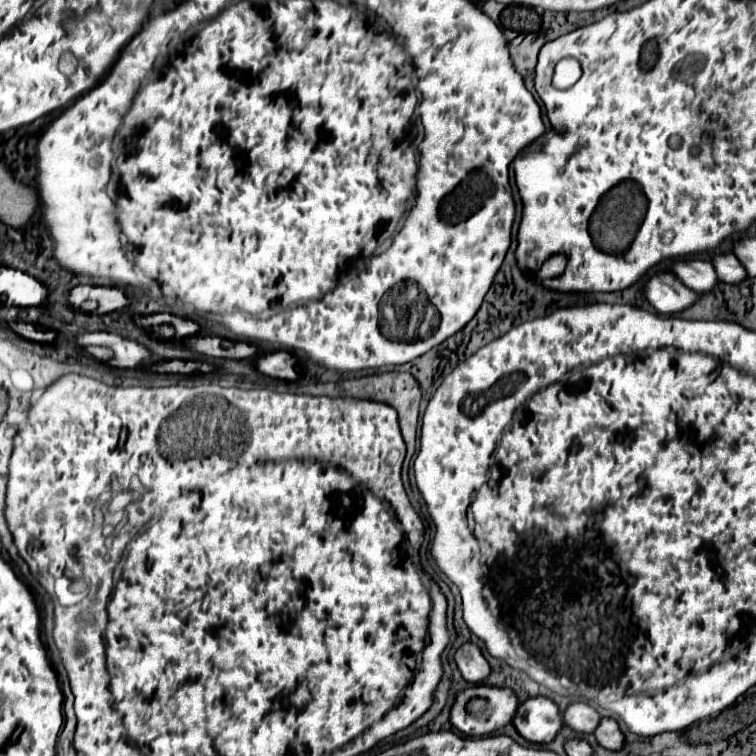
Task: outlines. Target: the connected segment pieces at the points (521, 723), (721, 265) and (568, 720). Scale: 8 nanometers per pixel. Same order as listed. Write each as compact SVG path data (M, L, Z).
M534 696L518 704L516 716L512 720L514 728L522 738L530 742L552 742L562 728L562 718L558 706L544 696Z
M718 254L712 258L712 266L718 274L718 278L722 282L728 282L728 284L736 284L740 280L744 280L744 270L740 268L740 262L734 254Z
M574 702L566 706L566 710L562 712L562 718L564 718L564 724L574 728L576 732L592 734L592 730L596 730L596 722L600 720L600 714L584 702Z

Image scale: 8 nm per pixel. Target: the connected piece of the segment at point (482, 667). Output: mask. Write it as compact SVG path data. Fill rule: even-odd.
M472 642L462 644L454 652L454 660L456 660L456 666L462 672L464 680L468 680L470 684L480 684L490 674L490 666L488 666L486 658L482 656L480 648Z

